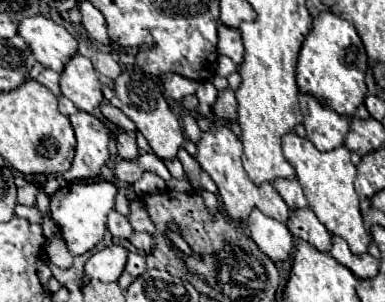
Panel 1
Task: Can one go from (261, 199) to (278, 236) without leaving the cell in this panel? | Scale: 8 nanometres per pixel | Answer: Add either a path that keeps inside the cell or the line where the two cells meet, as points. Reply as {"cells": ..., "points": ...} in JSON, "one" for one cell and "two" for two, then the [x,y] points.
{"cells":"two","points":[[244,227],[249,221],[251,212],[256,209],[260,210],[265,216],[286,224]]}

